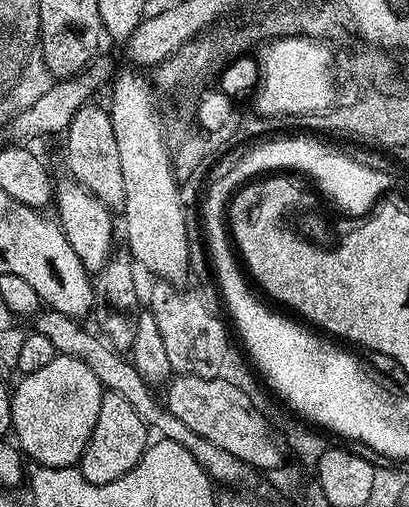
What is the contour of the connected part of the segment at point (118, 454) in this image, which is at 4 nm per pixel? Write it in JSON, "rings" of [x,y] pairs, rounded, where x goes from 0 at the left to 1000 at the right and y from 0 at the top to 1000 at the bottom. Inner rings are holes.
{"rings":[[[257,769],[230,854],[220,854],[220,870],[191,915],[200,941],[230,957],[269,957],[269,949],[289,949],[289,941],[337,917],[362,876],[357,840],[347,838],[325,801],[293,775]]]}

